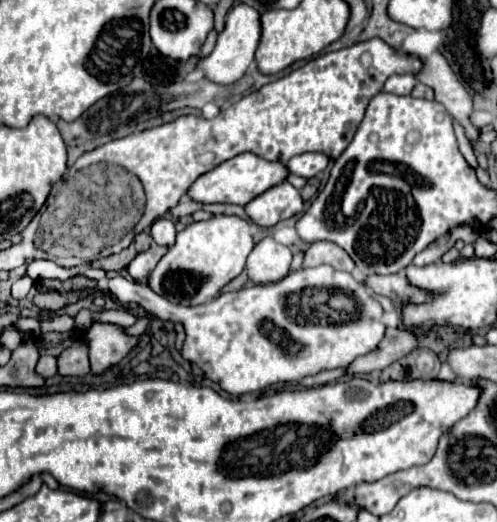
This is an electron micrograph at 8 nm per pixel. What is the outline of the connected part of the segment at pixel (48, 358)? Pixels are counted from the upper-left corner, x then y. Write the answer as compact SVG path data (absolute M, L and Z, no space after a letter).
M42 355L42 357L38 359L36 373L38 373L40 377L44 377L44 379L54 377L54 375L56 375L56 357L52 357L52 355Z

